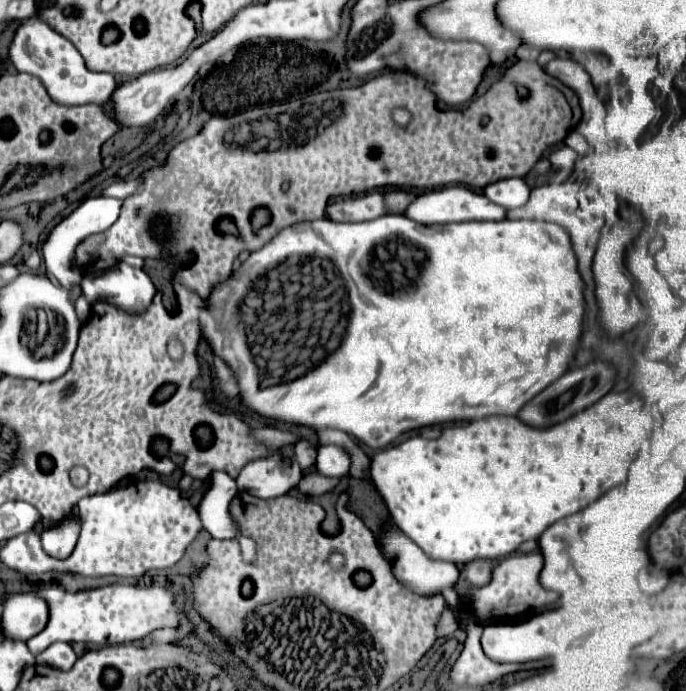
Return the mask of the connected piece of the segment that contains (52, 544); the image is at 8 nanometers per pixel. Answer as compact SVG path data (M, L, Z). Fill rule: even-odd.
M73 510L67 512L53 528L43 530L41 538L45 552L55 558L67 558L77 544L79 530L81 530L81 518Z

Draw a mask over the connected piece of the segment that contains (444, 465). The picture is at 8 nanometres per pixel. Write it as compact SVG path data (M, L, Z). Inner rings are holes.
M631 390L627 392L611 392L607 396L603 396L599 402L595 402L593 406L589 406L587 410L547 428L547 430L539 430L539 428L531 428L527 424L523 424L519 418L515 416L489 416L489 418L483 418L483 420L475 420L471 424L465 424L465 426L451 426L451 428L445 428L441 438L437 440L425 440L421 436L417 438L409 438L405 440L403 444L399 446L393 446L393 448L385 448L381 452L375 454L373 462L371 462L371 478L373 478L373 484L377 488L377 492L383 496L387 508L389 508L389 514L391 518L395 520L395 524L403 530L403 534L407 534L429 558L435 558L435 560L445 560L445 562L453 562L453 564L467 564L471 560L477 560L477 558L489 558L489 560L495 560L495 558L505 558L507 554L515 552L519 548L521 542L525 540L535 540L543 534L543 530L547 530L553 522L565 518L565 516L571 516L579 510L583 510L585 506L589 506L593 500L597 500L599 496L603 496L603 486L605 486L605 492L611 490L613 486L619 486L627 480L627 470L631 466L631 462L637 458L641 446L639 442L643 442L643 422L647 422L647 438L651 434L651 428L653 428L653 416L651 412L645 408L645 402Z

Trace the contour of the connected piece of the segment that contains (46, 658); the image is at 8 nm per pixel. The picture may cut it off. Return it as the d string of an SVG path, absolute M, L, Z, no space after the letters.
M55 642L37 656L37 664L47 664L47 666L53 666L59 670L69 670L75 664L75 660L77 660L77 656L75 656L73 648L65 642Z

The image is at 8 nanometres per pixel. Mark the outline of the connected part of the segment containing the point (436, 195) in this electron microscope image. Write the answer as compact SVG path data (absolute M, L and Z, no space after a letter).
M447 186L441 190L425 192L421 194L409 208L407 208L407 218L419 222L419 224L447 224L447 222L465 222L465 220L505 220L507 210L491 200L487 200L483 194L475 194L473 190L465 186Z

